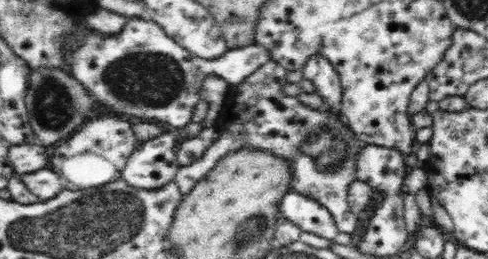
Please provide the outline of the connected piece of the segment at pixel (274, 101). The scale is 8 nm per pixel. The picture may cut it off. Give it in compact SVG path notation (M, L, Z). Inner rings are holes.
M268 61L259 67L252 75L248 75L242 83L238 85L229 85L227 99L222 106L217 123L214 125L217 131L221 131L221 139L206 149L204 155L188 166L181 166L176 173L175 182L180 188L181 194L188 195L194 185L230 151L236 151L242 148L254 148L254 150L270 150L278 158L290 160L290 170L292 170L292 179L290 187L292 191L305 195L310 199L315 199L321 203L335 219L340 233L354 233L357 223L357 214L350 210L347 202L348 186L357 179L357 157L364 147L364 143L356 138L356 134L344 120L344 117L338 113L334 115L326 109L314 109L306 107L297 96L286 96L282 93L282 87L286 85L287 69L278 65L275 61Z

